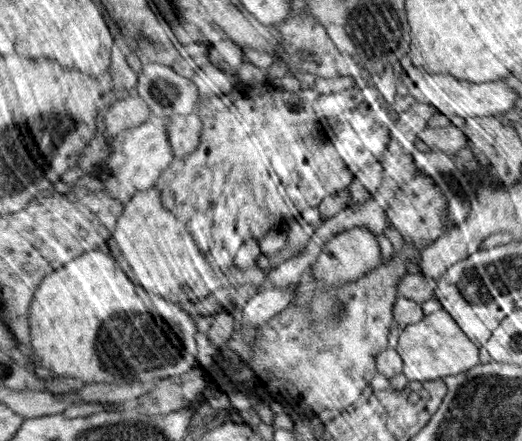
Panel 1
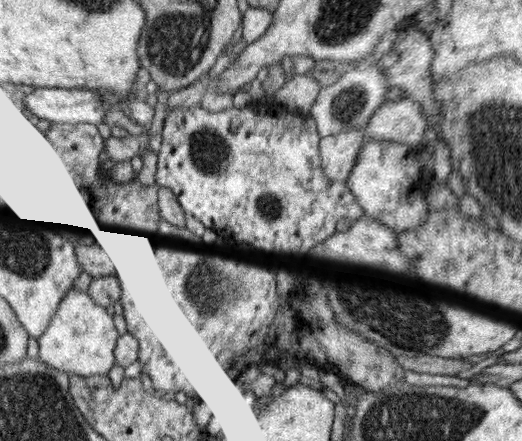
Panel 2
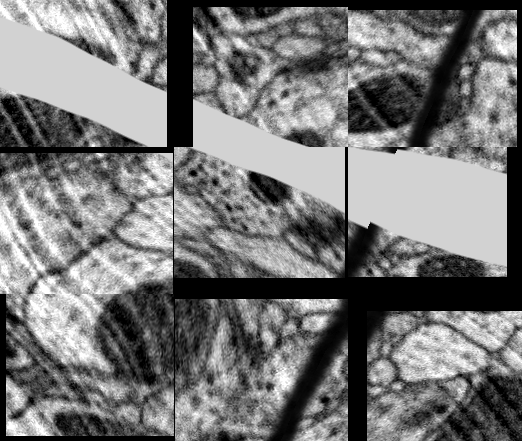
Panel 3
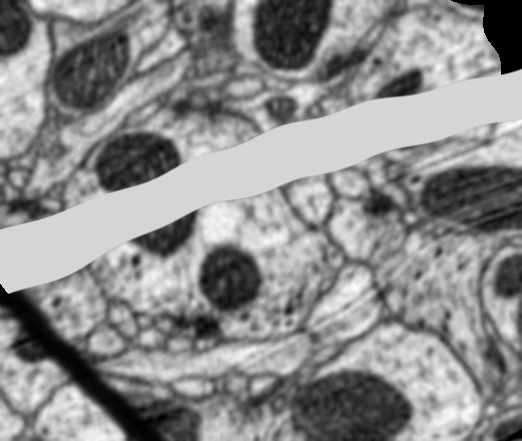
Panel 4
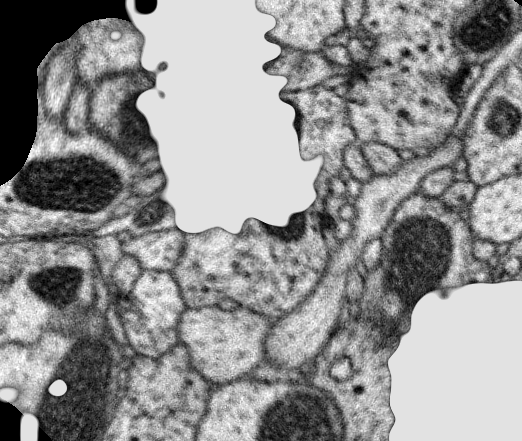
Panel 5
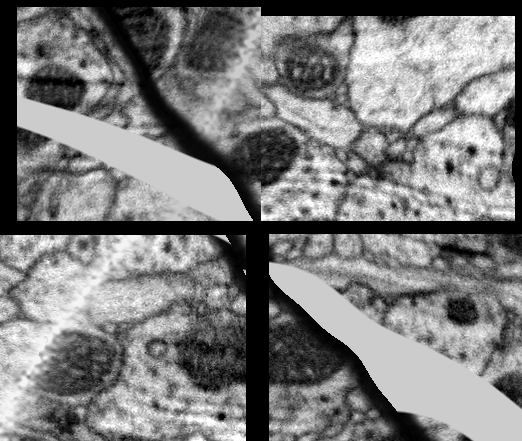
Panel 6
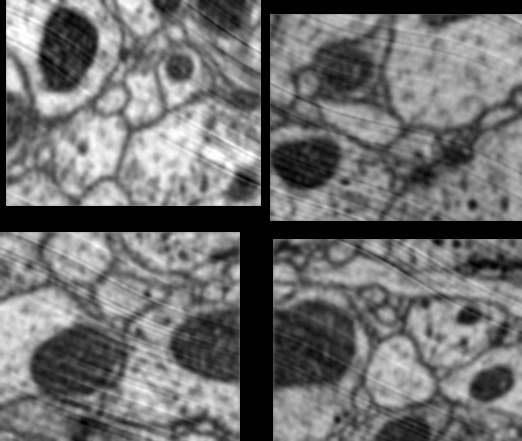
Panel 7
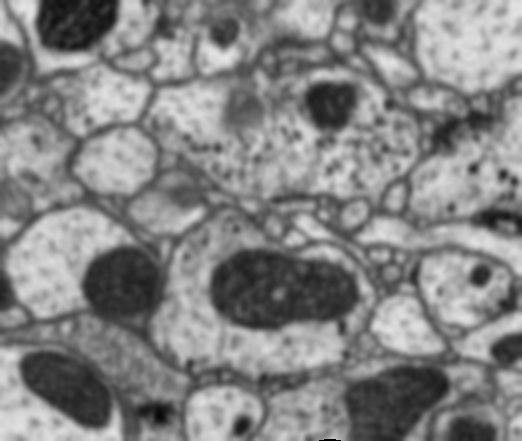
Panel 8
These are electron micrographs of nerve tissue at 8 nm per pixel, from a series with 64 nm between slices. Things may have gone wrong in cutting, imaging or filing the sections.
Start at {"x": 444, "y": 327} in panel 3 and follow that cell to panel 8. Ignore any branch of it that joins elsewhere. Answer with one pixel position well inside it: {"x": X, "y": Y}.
{"x": 400, "y": 324}

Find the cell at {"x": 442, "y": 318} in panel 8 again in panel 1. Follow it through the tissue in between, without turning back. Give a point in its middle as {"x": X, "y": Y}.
{"x": 481, "y": 292}

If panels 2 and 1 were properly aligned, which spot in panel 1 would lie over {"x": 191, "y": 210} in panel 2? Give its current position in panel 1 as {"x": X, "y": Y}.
{"x": 331, "y": 194}

